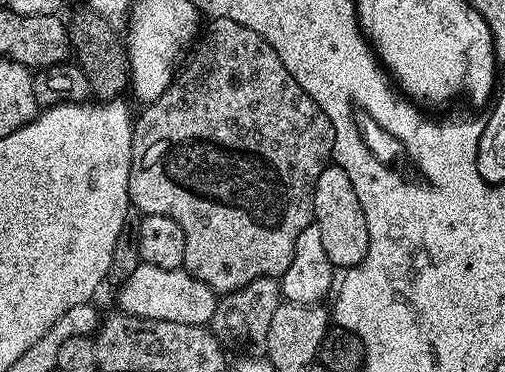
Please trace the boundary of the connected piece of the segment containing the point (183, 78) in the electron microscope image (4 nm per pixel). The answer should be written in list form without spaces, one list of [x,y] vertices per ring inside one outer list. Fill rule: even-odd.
[[[211,19],[206,24],[193,54],[186,60],[185,66],[176,74],[175,80],[157,97],[157,101],[146,104],[143,112],[138,112],[133,123],[133,149],[131,150],[131,168],[129,169],[129,197],[131,207],[143,215],[160,215],[173,217],[177,225],[181,225],[181,233],[185,233],[185,257],[182,270],[189,272],[197,281],[205,281],[217,293],[236,291],[249,281],[258,279],[274,279],[281,277],[285,269],[289,269],[289,261],[293,261],[293,249],[297,249],[297,237],[315,218],[315,190],[317,177],[332,162],[335,149],[335,130],[325,117],[325,113],[297,85],[293,73],[285,69],[281,57],[254,31],[232,19]]]

